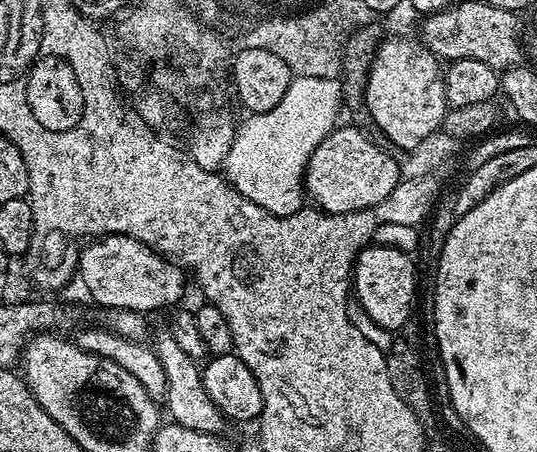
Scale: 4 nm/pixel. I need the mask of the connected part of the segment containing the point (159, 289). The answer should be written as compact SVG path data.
M107 234L91 241L78 257L78 274L91 300L106 310L124 308L149 315L150 310L162 310L165 306L177 307L186 290L187 275L182 267L175 266L151 246L126 234Z

